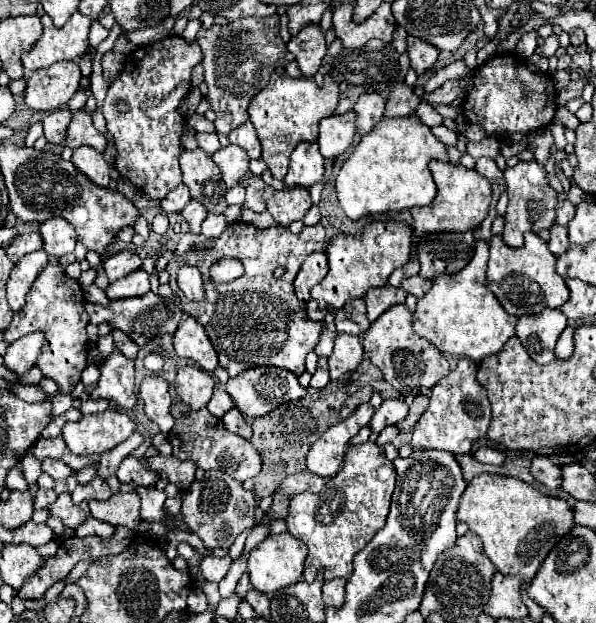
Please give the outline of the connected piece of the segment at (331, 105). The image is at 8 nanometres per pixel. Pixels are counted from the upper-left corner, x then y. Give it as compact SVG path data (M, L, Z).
M276 68L270 76L268 86L258 92L250 106L248 116L258 132L258 140L262 144L262 160L268 164L274 178L284 180L290 164L290 154L300 140L314 142L318 138L318 122L324 116L334 114L338 106L338 84L326 76L322 88L316 86L312 78L290 78L284 68Z

